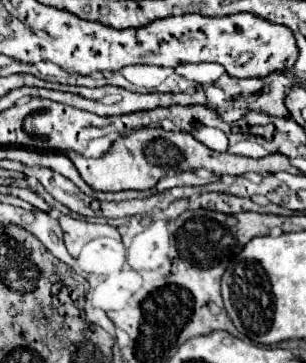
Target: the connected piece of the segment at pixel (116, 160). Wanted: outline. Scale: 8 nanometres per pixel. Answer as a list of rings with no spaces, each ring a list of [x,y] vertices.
[[[141,127],[133,129],[129,135],[119,137],[113,141],[109,151],[103,157],[87,159],[75,151],[65,151],[65,155],[75,163],[79,169],[83,181],[97,189],[97,191],[123,191],[123,189],[135,189],[135,191],[147,191],[157,185],[157,181],[167,173],[167,169],[207,169],[217,175],[243,175],[249,171],[255,173],[269,173],[269,155],[261,159],[231,155],[231,153],[217,153],[199,143],[191,133],[185,131],[165,131],[161,127]]]

